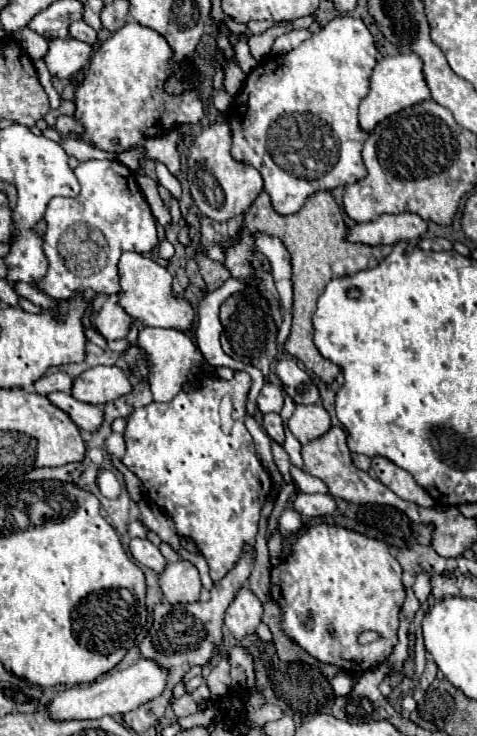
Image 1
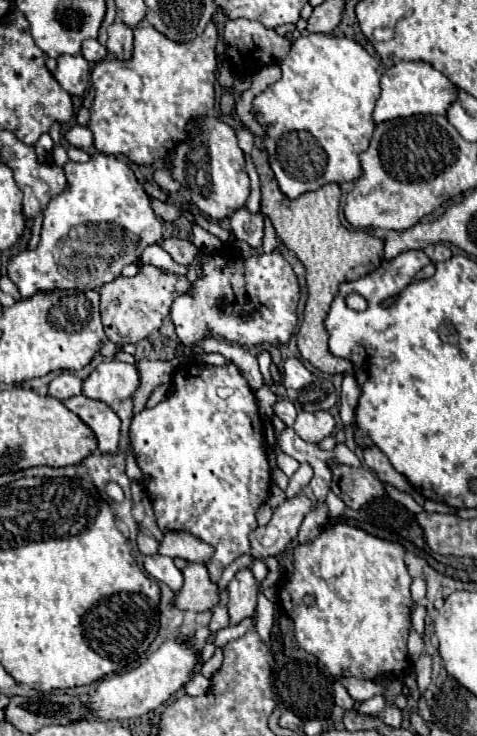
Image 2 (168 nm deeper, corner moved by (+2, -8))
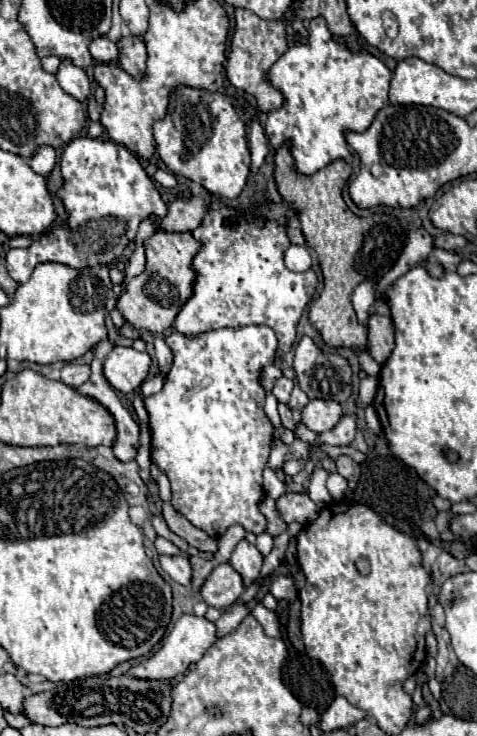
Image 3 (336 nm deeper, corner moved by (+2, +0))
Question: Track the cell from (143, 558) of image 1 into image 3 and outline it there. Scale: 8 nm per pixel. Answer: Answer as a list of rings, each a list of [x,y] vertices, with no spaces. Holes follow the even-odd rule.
[[[161,556],[161,568],[179,584],[191,586],[191,564],[187,556]]]

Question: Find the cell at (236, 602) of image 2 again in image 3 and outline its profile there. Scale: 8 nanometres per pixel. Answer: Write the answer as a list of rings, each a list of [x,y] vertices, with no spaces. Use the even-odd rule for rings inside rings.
[[[241,540],[233,554],[231,554],[231,566],[243,576],[243,582],[249,586],[253,584],[259,574],[261,574],[261,566],[263,566],[263,554],[257,550],[255,544],[249,544],[247,540]]]

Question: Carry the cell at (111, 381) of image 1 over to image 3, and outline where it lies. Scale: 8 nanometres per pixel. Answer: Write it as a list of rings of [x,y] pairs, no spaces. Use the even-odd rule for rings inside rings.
[[[115,346],[103,364],[107,382],[119,392],[137,390],[149,374],[151,358],[147,352],[139,352],[127,346]]]

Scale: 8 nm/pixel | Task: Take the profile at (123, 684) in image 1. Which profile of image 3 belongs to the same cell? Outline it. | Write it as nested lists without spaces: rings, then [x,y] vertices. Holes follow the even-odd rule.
[[[185,614],[175,622],[175,626],[167,634],[161,650],[155,656],[151,656],[149,660],[145,660],[143,664],[131,668],[129,674],[135,678],[145,678],[145,680],[171,680],[171,678],[183,674],[191,662],[199,662],[203,658],[203,654],[207,652],[207,648],[211,648],[211,644],[215,644],[215,642],[217,642],[217,628],[211,620],[199,618],[195,614]]]

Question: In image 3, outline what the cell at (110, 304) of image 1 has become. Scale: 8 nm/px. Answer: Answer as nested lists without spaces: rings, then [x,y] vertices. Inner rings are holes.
[[[157,230],[143,242],[143,246],[147,258],[145,270],[139,276],[127,280],[127,290],[119,296],[117,308],[133,328],[161,334],[173,326],[175,316],[187,302],[187,296],[191,296],[191,284],[195,284],[197,276],[195,272],[191,272],[191,260],[195,258],[195,252],[199,252],[199,240],[195,240],[191,232]],[[153,282],[155,286],[149,286]],[[161,282],[165,284],[165,288],[157,286]]]

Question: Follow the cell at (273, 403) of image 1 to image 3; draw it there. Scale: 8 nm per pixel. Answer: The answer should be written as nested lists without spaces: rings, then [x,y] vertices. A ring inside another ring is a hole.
[[[295,384],[295,388],[293,388],[293,394],[291,394],[291,408],[297,408],[297,410],[303,410],[305,406],[307,406],[307,402],[309,402],[309,398],[307,398],[307,394]]]

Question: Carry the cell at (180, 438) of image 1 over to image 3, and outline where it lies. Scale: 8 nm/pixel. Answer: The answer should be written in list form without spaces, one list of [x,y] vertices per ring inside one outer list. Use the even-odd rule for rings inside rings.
[[[243,326],[243,328],[219,328],[219,330],[211,330],[199,338],[187,338],[179,332],[173,332],[167,336],[167,346],[171,348],[173,352],[173,366],[169,370],[169,374],[165,376],[165,384],[161,388],[161,392],[149,396],[145,400],[145,408],[149,412],[149,422],[151,422],[151,430],[153,430],[153,452],[151,452],[151,460],[157,462],[157,466],[169,476],[171,480],[171,490],[173,490],[173,498],[171,498],[171,504],[173,508],[183,514],[193,526],[205,530],[209,536],[213,538],[219,538],[225,534],[225,530],[233,524],[243,524],[243,528],[247,532],[253,532],[253,534],[261,534],[265,532],[265,516],[259,512],[259,502],[263,500],[265,492],[263,492],[263,468],[267,464],[267,458],[269,458],[269,448],[271,448],[271,442],[273,442],[273,424],[269,422],[265,410],[263,410],[263,404],[265,404],[265,388],[261,386],[259,378],[261,378],[261,372],[265,366],[273,364],[275,360],[275,350],[277,350],[277,336],[271,328],[267,326]]]

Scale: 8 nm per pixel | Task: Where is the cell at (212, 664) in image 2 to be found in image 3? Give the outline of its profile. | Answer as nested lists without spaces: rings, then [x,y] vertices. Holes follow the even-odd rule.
[[[235,602],[231,608],[223,610],[221,618],[215,622],[217,628],[219,628],[219,638],[225,636],[225,634],[229,634],[229,632],[233,632],[249,612],[251,612],[251,610],[247,608],[245,602]]]

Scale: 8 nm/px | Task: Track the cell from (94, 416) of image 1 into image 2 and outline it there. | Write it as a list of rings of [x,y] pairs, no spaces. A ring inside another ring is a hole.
[[[73,396],[73,398],[67,398],[63,406],[75,412],[93,430],[101,452],[113,454],[117,450],[121,422],[107,404],[99,400],[89,400],[85,396]]]

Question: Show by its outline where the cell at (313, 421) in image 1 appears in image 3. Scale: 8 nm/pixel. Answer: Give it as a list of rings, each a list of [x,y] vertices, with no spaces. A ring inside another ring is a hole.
[[[311,400],[303,408],[303,424],[317,434],[331,430],[341,416],[341,404],[335,400]]]

